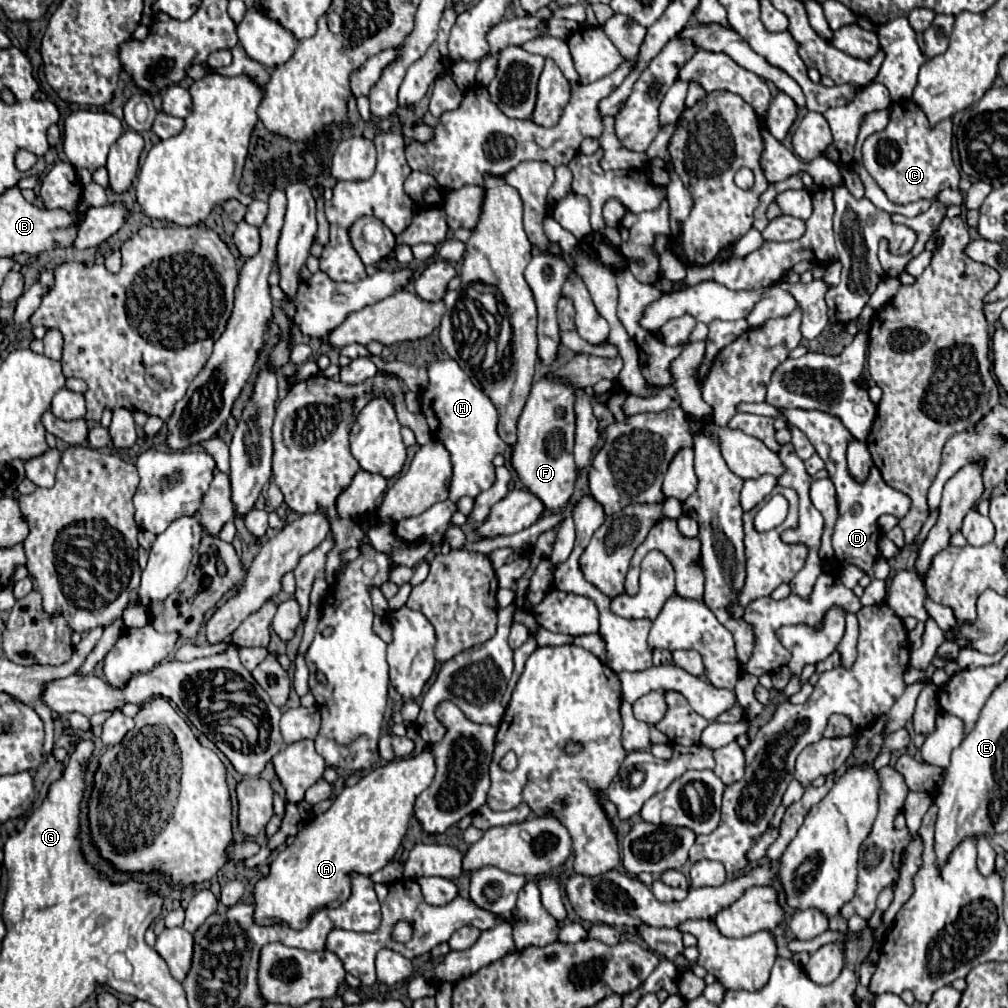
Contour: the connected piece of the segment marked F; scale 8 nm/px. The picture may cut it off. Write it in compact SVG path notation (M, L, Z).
M540 377L530 391L526 407L518 419L518 443L512 447L512 467L518 471L522 483L540 497L546 509L560 509L568 503L574 483L576 465L572 457L574 429L576 429L576 397L572 385L560 379Z

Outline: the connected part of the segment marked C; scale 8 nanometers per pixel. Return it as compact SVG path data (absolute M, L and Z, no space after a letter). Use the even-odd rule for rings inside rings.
M912 99L894 101L888 127L880 133L870 135L864 141L864 167L876 179L876 183L882 187L888 199L900 205L906 205L918 199L936 199L942 189L958 189L960 171L956 169L954 159L952 159L952 119L948 117L940 121L936 127L930 127L928 117Z

